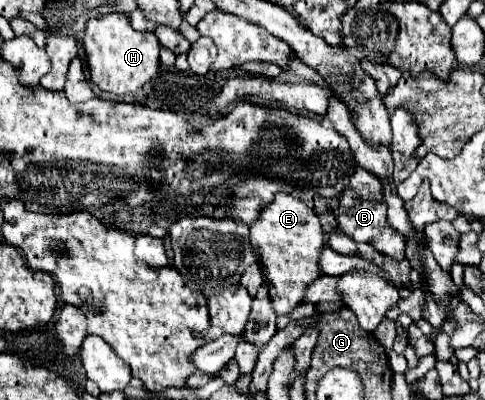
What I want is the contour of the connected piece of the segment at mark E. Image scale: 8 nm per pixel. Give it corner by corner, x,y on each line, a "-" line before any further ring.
281,193
269,209
261,211
261,219
251,225
251,245
261,255
275,313
287,315
295,305
305,301
307,287
323,275
319,269
319,255
323,249
319,217
301,199

